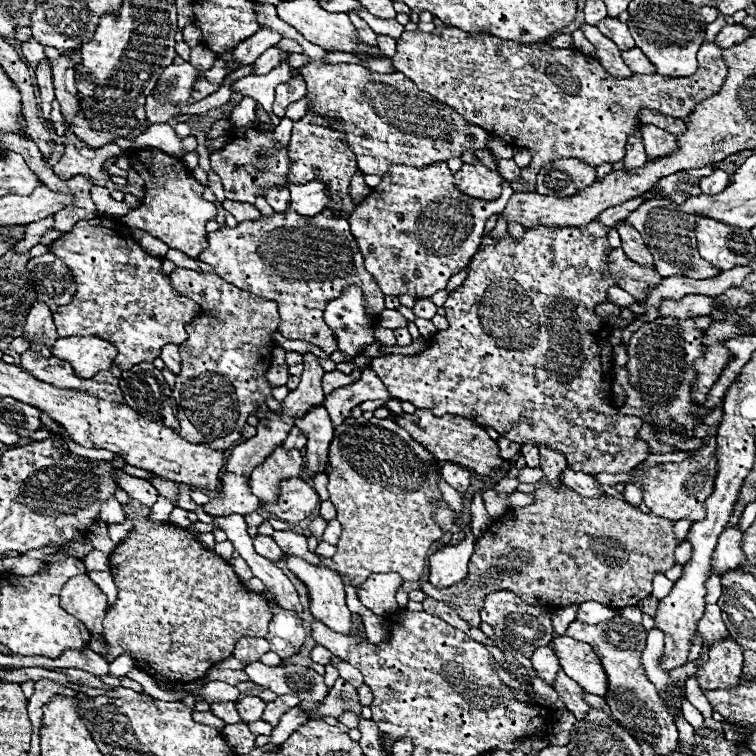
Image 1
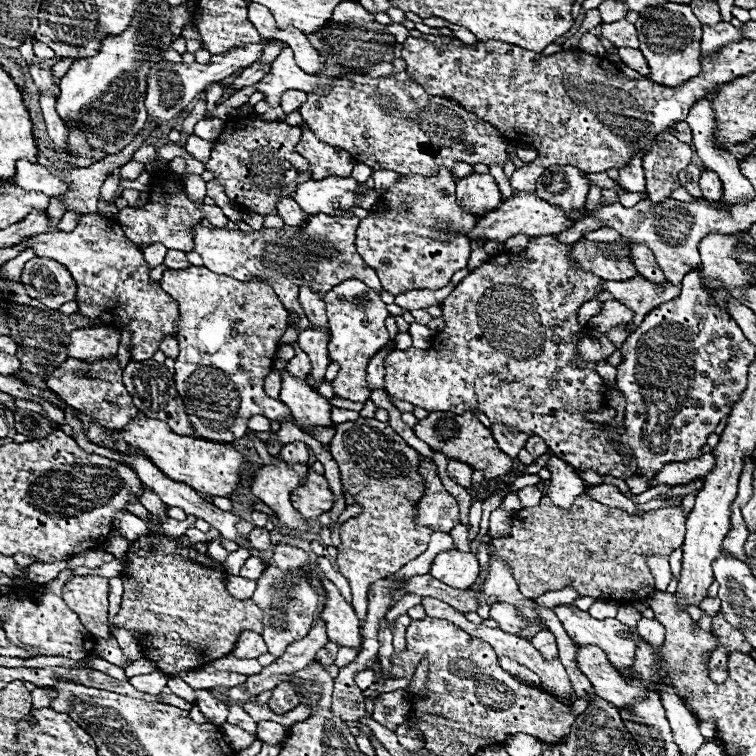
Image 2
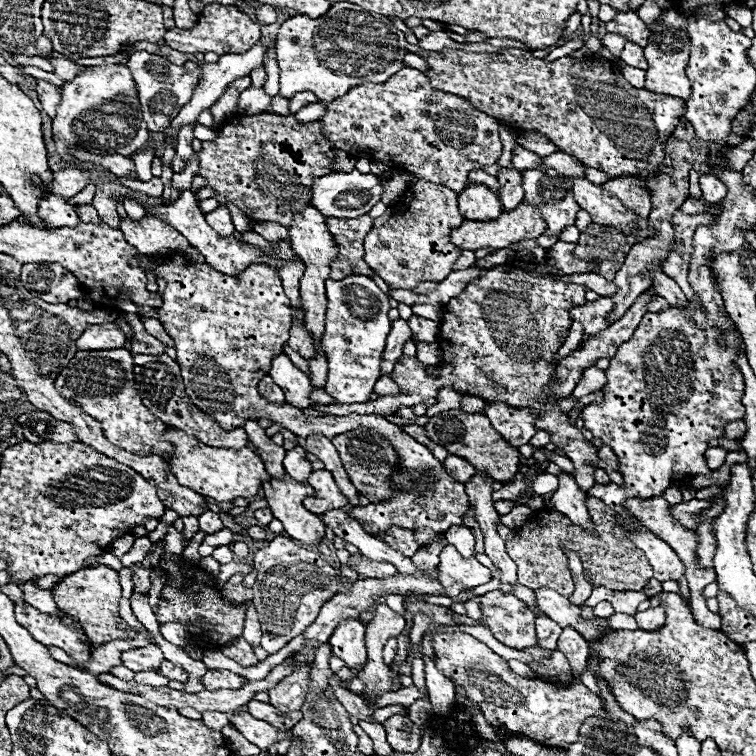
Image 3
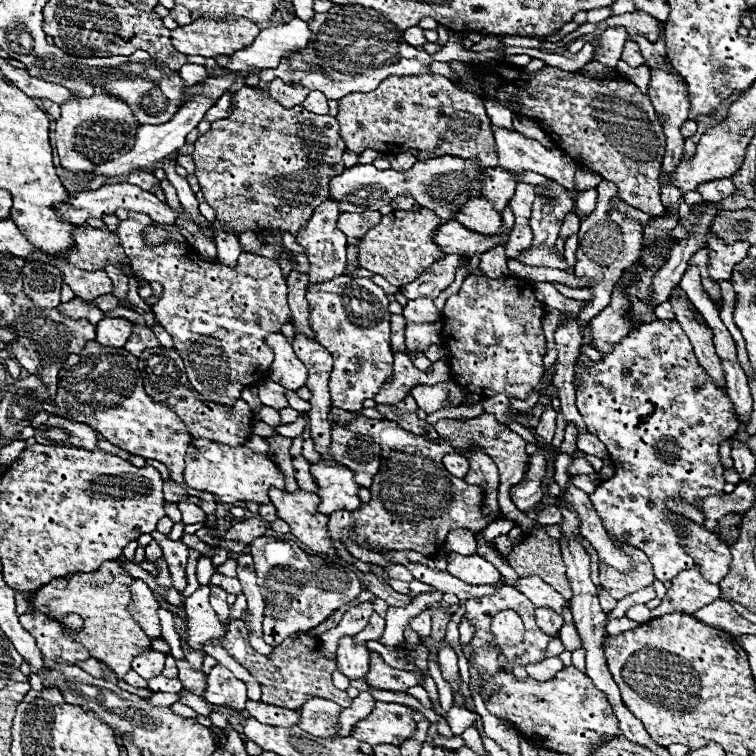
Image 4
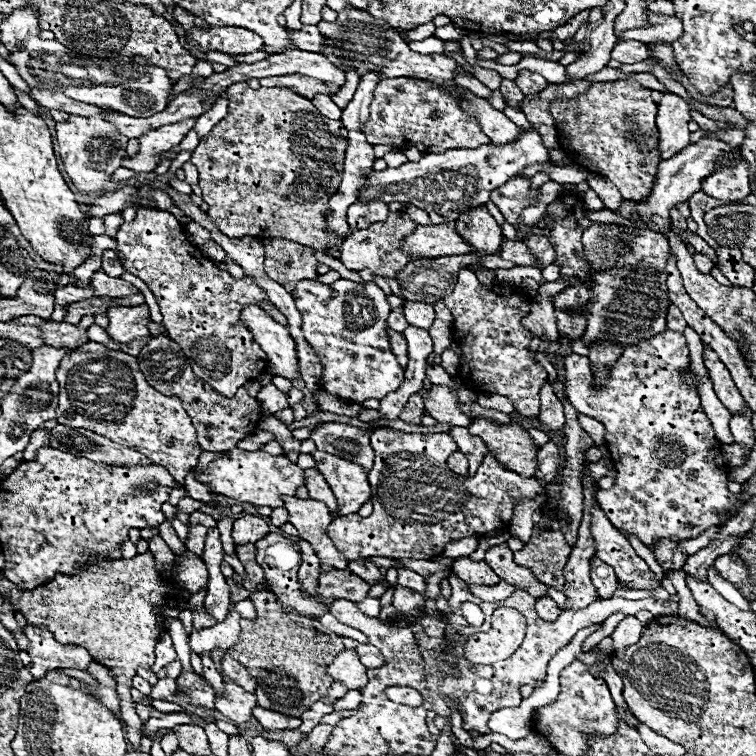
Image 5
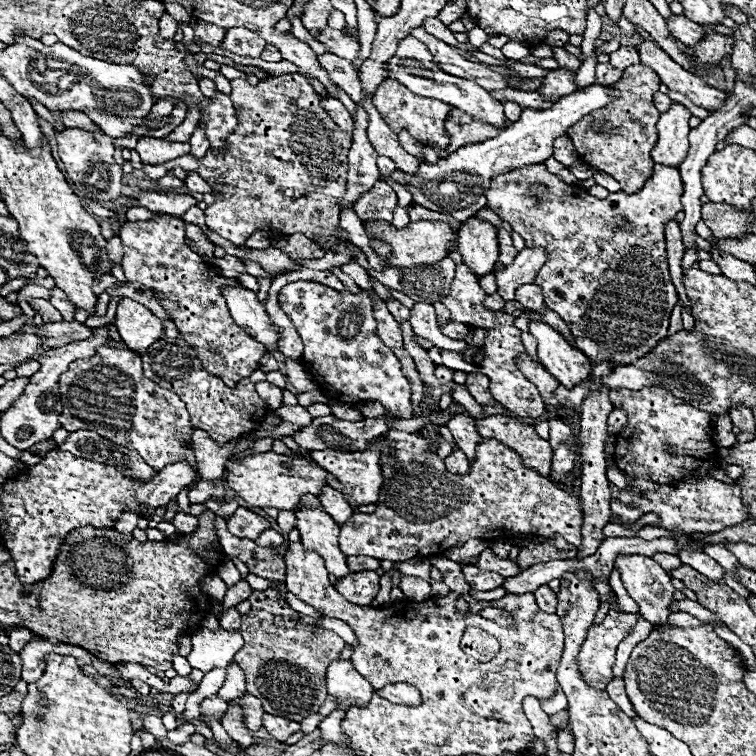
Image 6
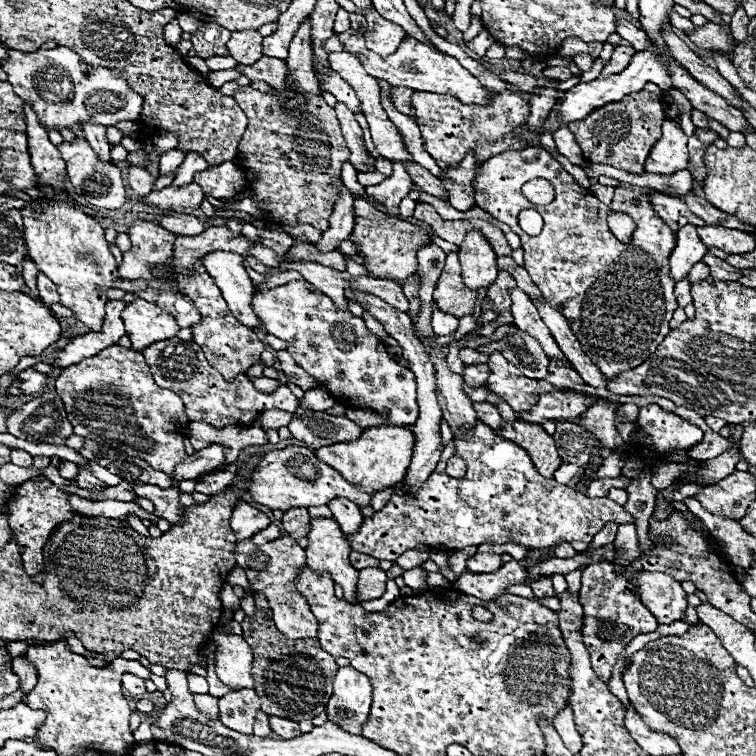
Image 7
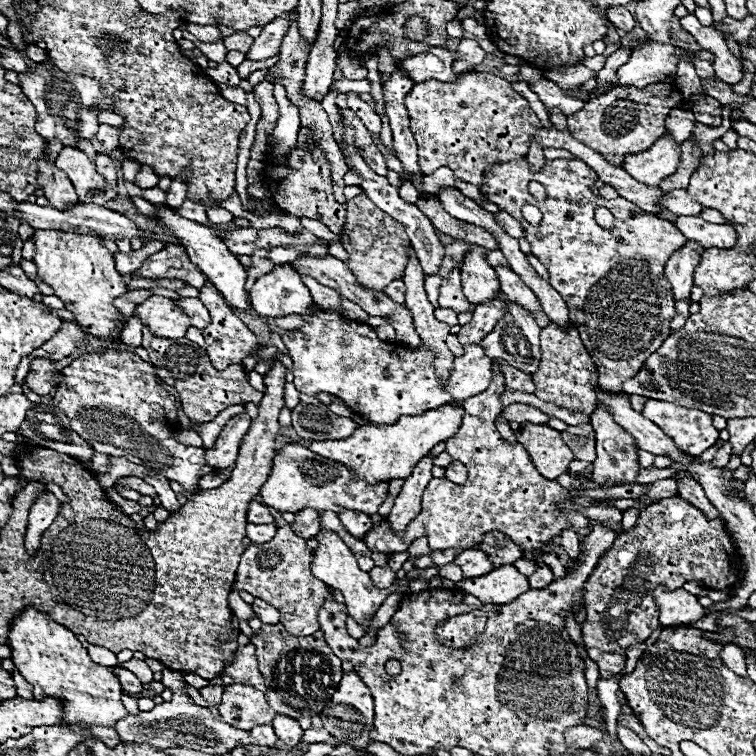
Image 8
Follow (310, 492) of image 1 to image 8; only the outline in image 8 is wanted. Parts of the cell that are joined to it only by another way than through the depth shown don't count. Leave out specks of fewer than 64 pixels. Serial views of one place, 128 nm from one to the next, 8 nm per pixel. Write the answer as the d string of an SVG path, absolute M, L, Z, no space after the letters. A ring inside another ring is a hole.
M444 404L420 416L402 416L392 426L376 426L376 424L358 426L354 434L344 440L310 442L310 450L314 450L324 458L344 464L354 474L354 480L366 480L370 484L378 484L396 478L408 478L418 458L424 458L438 442L448 440L460 428L462 416L464 416L464 408L454 408L450 404Z

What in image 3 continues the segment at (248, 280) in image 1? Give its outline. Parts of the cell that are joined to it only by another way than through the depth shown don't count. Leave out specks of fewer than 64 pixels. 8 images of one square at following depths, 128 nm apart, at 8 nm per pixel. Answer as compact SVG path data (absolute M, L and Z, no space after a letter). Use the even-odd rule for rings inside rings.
M190 190L180 192L180 198L176 200L176 204L146 208L146 212L150 212L150 214L160 214L162 220L166 220L170 226L174 226L176 230L180 230L180 232L188 238L190 246L194 246L200 254L206 256L206 262L208 262L210 266L214 266L214 270L218 270L218 272L222 272L222 274L228 274L228 276L238 276L238 274L244 272L250 264L268 264L268 266L272 266L272 268L278 270L278 268L280 268L284 262L288 262L288 260L298 260L298 262L302 260L302 258L294 252L290 238L272 242L274 254L268 254L268 252L264 252L264 250L258 248L258 246L252 246L252 244L246 244L246 242L238 240L236 236L220 236L218 232L214 232L214 230L206 224L204 214L202 214L200 208L196 206L196 200L194 200L194 196L192 196ZM368 214L358 218L326 218L326 226L338 244L338 256L330 264L330 278L338 280L350 274L374 276L374 270L364 262L362 248L362 238L370 230L372 218Z

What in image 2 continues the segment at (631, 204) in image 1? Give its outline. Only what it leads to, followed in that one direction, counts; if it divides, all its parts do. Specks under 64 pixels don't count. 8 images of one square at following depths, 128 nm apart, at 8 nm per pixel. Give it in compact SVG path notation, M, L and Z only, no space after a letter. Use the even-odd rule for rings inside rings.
M584 218L584 220L578 220L570 230L564 230L562 234L560 234L560 240L562 242L566 242L566 244L574 244L574 242L578 242L586 232L594 232L594 230L598 230L598 228L602 228L604 224L600 222L600 220L594 220L594 218Z

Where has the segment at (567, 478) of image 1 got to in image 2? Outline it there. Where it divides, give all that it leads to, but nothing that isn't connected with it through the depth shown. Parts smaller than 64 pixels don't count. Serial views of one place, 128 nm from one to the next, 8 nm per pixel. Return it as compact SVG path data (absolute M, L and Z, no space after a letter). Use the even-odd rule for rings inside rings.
M598 484L598 486L586 486L584 494L588 494L590 498L594 498L596 502L602 502L606 506L618 506L622 510L626 510L628 514L636 514L638 510L634 508L636 504L626 498L624 494L620 494L620 490L612 484Z

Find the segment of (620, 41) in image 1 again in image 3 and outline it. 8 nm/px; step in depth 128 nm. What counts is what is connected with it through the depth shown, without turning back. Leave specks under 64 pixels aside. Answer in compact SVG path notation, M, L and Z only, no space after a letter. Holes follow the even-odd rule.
M618 12L618 16L606 24L606 30L610 34L620 34L622 38L628 38L630 42L634 42L642 48L648 42L646 24L638 18L636 12Z

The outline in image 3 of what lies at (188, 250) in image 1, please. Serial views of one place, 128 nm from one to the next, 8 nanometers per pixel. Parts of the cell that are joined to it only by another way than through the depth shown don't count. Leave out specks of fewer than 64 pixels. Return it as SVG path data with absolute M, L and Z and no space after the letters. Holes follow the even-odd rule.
M222 206L222 212L210 212L208 214L208 224L222 236L226 234L234 234L234 224L230 218L230 212ZM146 214L146 218L140 218L138 222L126 216L120 222L120 230L140 254L154 254L158 250L184 252L190 246L178 230L154 214Z

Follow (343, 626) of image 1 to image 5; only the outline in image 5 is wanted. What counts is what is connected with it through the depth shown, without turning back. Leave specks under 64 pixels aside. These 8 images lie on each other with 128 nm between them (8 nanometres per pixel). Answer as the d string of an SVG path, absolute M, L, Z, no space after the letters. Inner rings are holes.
M344 648L336 660L328 666L328 674L334 680L344 682L350 690L360 690L362 686L366 686L368 678L366 678L366 668L362 666L362 662L358 660L356 650L348 650Z

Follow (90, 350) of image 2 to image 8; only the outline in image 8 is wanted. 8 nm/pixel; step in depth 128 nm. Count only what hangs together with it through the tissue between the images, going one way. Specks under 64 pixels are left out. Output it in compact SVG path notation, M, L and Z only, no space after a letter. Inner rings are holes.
M150 296L134 308L134 314L160 338L184 338L190 326L188 316L174 304L174 300L164 296Z

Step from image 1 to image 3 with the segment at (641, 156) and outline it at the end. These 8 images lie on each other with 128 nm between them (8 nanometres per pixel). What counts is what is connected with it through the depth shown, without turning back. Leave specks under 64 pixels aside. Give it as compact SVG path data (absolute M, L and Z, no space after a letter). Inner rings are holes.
M636 176L612 178L602 186L604 186L604 190L616 194L626 208L638 210L640 218L648 216L648 212L650 212L650 194L646 192L644 184Z

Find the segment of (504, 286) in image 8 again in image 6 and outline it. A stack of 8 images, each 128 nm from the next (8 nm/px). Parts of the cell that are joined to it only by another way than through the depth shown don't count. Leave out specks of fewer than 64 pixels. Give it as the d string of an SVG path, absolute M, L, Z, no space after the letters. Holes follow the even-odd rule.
M530 322L530 334L538 340L538 358L562 386L572 390L588 378L588 358L572 348L562 334L544 322Z

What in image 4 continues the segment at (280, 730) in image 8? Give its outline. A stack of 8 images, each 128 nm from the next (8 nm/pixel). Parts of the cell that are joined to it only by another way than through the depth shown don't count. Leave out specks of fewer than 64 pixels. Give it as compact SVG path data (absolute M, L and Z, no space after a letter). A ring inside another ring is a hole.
M248 700L246 710L252 718L256 718L262 724L270 724L270 726L290 728L300 722L300 714L296 710L288 710L288 708L280 708L280 706L272 706L272 704L264 704L264 702Z

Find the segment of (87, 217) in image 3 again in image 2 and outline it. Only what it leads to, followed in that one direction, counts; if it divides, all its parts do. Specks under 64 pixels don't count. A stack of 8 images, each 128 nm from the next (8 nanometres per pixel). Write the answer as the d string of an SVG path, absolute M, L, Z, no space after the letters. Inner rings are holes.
M66 212L64 216L62 216L62 220L60 220L60 224L58 224L58 230L60 232L70 232L70 230L74 230L76 228L76 224L78 224L78 214L74 214L74 212Z

